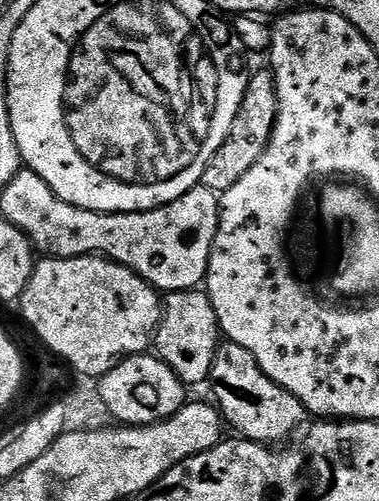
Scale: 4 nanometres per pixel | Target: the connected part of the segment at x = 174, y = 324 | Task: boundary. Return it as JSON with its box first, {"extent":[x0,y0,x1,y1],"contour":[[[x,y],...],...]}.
{"extent":[153,289,221,387],"contour":[[[202,289],[176,290],[166,295],[163,318],[153,339],[153,350],[159,359],[188,387],[206,383],[211,376],[215,352],[221,345],[217,312]]]}

